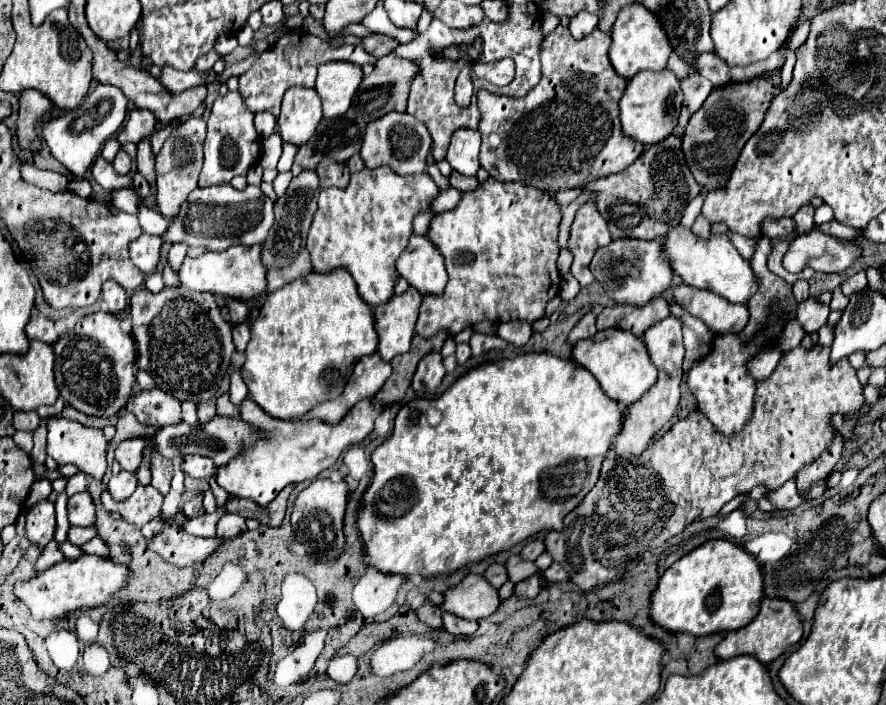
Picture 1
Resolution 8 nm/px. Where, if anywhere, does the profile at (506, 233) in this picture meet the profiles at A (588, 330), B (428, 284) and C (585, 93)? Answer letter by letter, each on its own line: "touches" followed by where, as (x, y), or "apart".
A: apart
B: touches (444, 265)
C: touches (520, 183)

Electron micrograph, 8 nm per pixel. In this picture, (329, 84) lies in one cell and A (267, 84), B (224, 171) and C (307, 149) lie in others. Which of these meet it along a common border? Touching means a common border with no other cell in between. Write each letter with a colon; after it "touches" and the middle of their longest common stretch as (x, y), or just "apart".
A: touches (328, 62)
B: apart
C: touches (337, 116)

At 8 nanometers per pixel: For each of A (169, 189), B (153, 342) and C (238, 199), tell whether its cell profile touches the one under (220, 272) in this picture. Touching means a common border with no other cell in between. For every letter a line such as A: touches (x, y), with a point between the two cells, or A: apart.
A: apart
B: touches (198, 291)
C: touches (232, 246)

